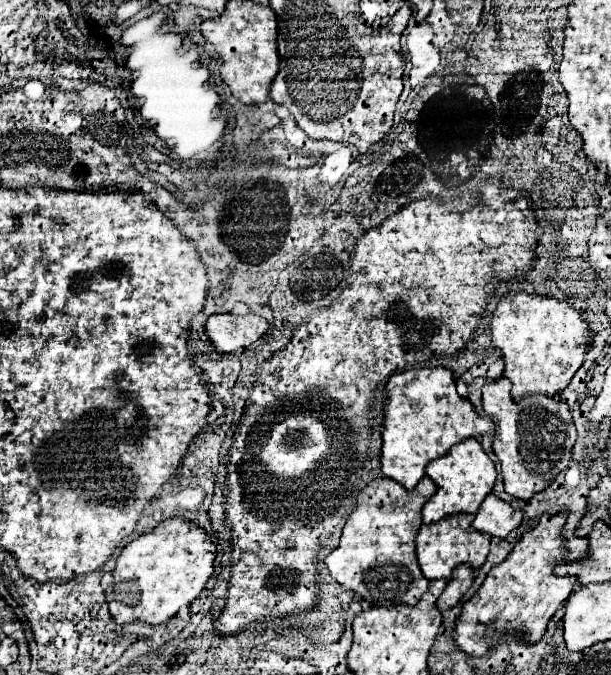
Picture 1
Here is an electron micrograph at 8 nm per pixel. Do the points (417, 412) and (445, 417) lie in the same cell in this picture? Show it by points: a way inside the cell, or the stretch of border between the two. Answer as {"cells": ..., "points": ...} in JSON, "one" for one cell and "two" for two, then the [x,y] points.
{"cells":"one","points":[[432,415]]}

